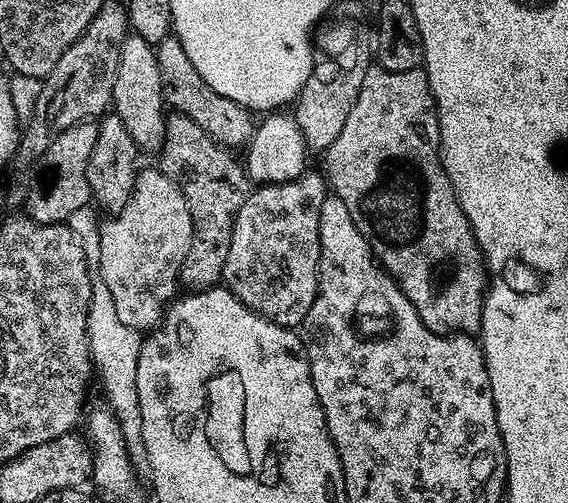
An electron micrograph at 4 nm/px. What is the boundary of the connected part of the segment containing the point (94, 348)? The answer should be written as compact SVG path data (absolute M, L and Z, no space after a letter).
M99 273L92 275L92 296L88 306L88 350L92 357L92 362L98 368L98 375L104 378L104 395L108 398L107 410L115 415L118 425L124 434L124 440L128 446L128 455L132 458L132 466L136 469L144 469L148 466L146 449L142 441L142 409L138 405L138 357L140 356L140 345L142 342L141 332L130 329L130 325L125 325L118 317L118 312L114 306L114 296L110 294L110 289L106 281L102 281Z

